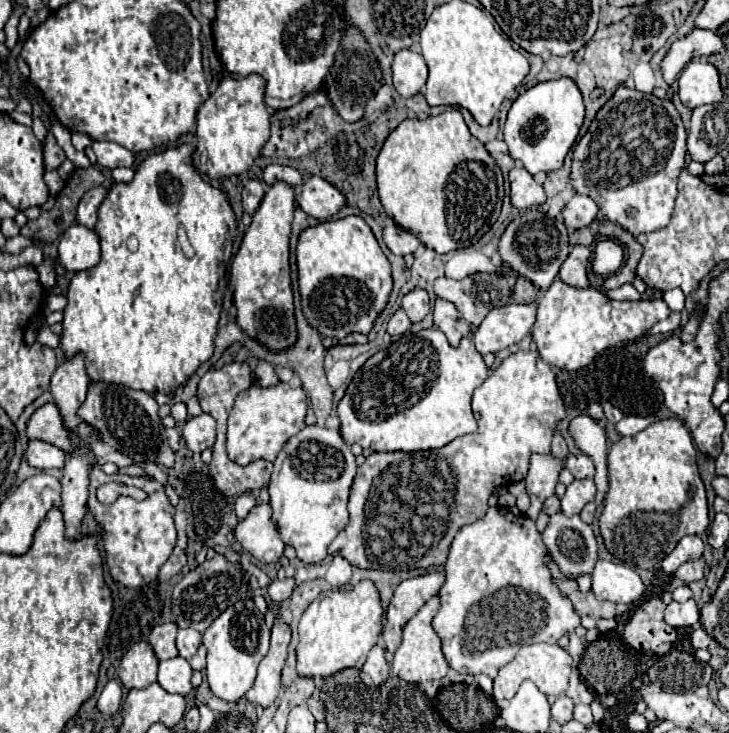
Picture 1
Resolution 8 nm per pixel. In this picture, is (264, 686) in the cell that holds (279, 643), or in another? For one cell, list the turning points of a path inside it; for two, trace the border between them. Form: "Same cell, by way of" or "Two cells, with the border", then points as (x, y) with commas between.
Same cell, by way of (270, 665)

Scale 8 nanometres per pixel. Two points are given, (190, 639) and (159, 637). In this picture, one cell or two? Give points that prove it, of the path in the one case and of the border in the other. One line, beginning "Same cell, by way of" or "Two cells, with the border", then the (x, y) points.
Two cells, with the border (178, 657), (178, 649), (175, 645), (175, 639), (179, 628)

